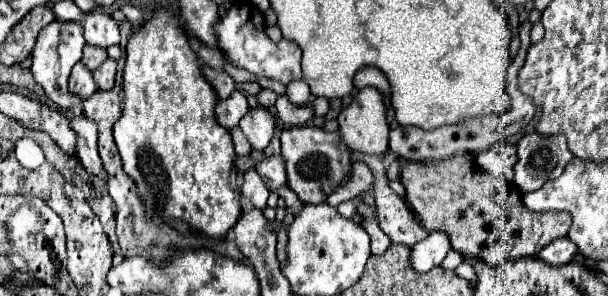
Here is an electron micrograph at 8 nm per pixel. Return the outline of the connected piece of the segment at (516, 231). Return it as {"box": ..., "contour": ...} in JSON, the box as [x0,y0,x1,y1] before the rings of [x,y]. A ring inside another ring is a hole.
{"box":[399,154,571,264],"contour":[[[463,154],[433,166],[423,162],[401,162],[399,180],[405,186],[405,200],[423,228],[429,232],[445,232],[455,252],[479,258],[487,264],[537,256],[549,242],[567,236],[571,226],[571,216],[567,212],[529,210],[513,184],[489,176],[469,158],[469,154]]]}

